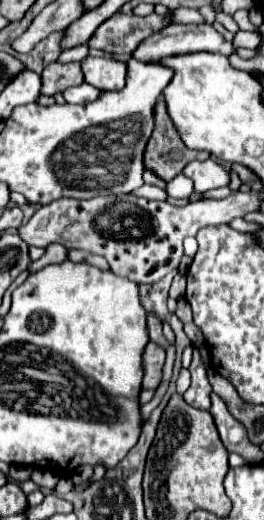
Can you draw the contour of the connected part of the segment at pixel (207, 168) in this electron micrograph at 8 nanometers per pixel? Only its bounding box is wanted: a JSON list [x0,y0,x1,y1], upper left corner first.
[183,160,229,192]

